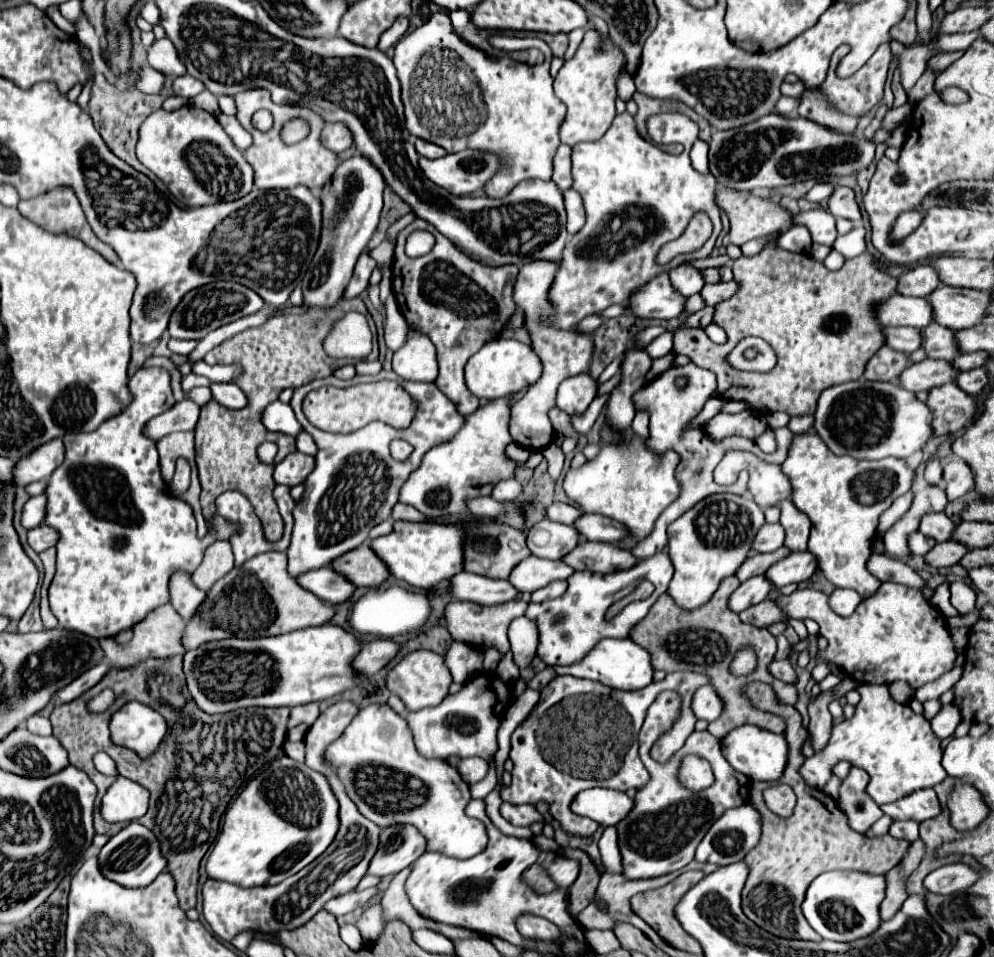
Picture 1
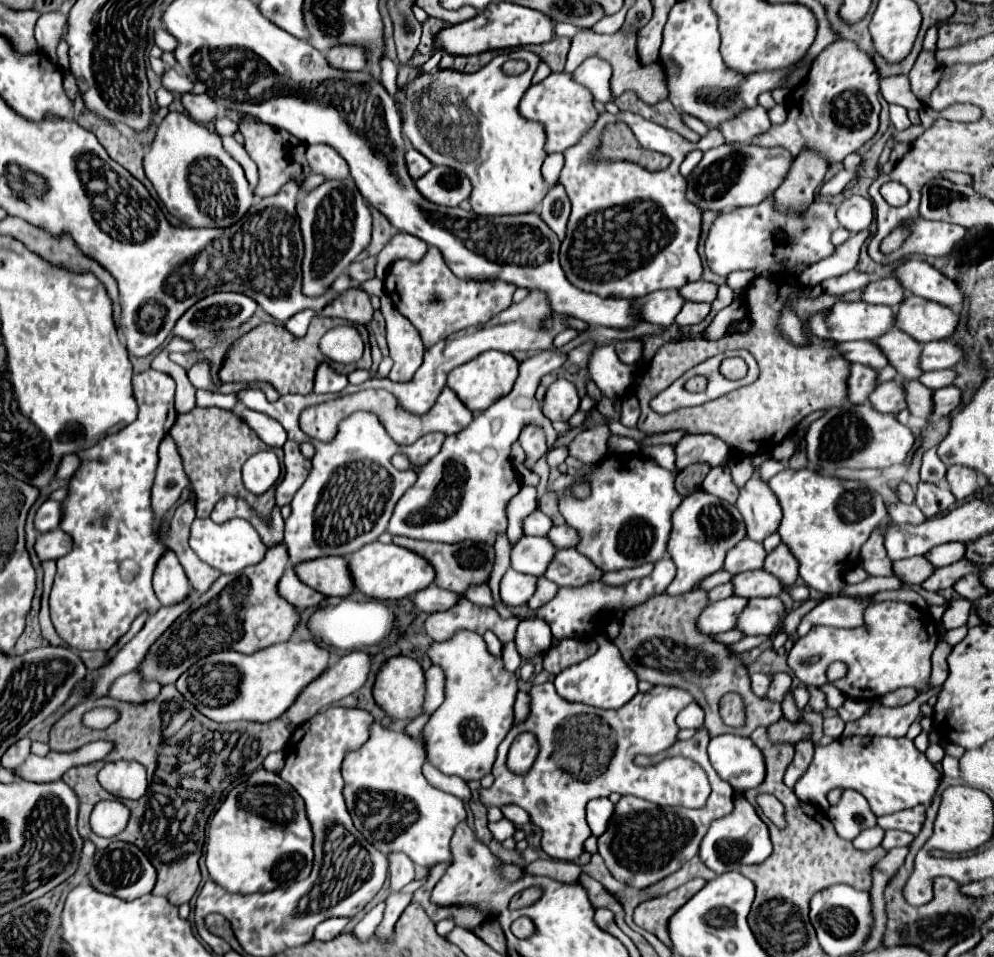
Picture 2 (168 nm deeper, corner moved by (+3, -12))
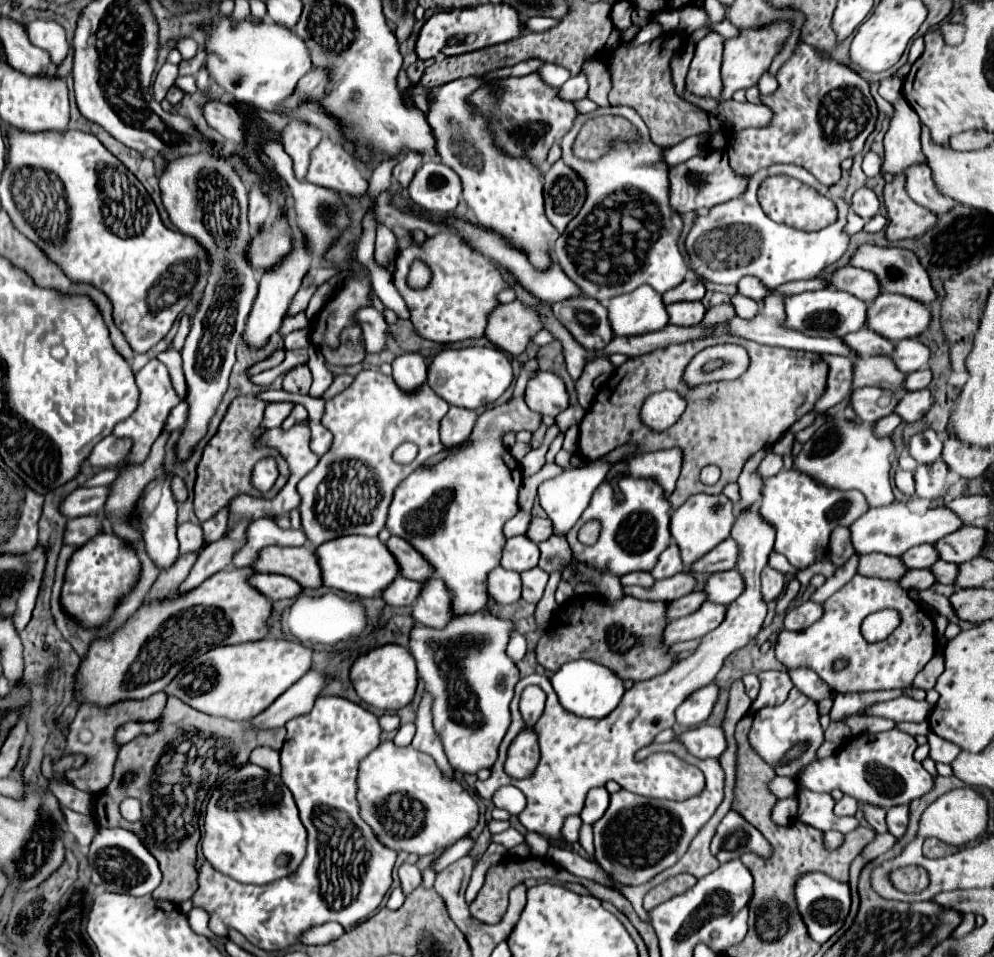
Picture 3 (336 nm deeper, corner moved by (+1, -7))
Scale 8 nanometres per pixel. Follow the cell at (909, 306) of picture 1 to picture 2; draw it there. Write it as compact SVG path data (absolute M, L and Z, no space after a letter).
M838 301L830 309L818 311L808 317L808 329L814 337L818 339L828 339L828 341L856 341L856 339L876 339L884 335L884 331L892 329L892 319L894 311L886 305L870 305L870 303L860 303L860 301Z

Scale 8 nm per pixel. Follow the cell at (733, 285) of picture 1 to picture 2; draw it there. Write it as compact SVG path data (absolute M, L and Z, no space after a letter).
M684 303L680 313L676 315L676 325L686 327L686 325L696 325L700 323L710 311L708 303Z

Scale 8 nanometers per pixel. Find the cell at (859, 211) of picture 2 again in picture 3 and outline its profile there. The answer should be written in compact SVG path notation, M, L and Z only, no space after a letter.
M860 188L858 192L854 192L854 196L852 196L852 210L860 218L870 220L872 216L878 214L878 208L880 208L880 202L878 202L876 194L870 188Z

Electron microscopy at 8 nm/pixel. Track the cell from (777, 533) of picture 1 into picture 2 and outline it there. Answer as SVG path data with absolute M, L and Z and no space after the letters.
M744 539L744 541L736 543L736 547L732 547L726 553L724 571L736 575L742 571L762 569L764 559L766 559L766 551L764 551L762 543L752 543L750 539Z

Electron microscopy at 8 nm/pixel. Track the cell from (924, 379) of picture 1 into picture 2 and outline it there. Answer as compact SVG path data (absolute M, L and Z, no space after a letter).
M900 379L886 381L886 383L878 385L878 387L870 393L868 401L870 401L870 405L872 405L878 413L898 413L898 411L906 409L904 391L900 391Z

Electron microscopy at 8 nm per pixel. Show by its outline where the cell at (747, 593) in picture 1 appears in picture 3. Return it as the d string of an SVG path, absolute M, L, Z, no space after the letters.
M704 602L694 614L670 622L664 632L664 642L676 644L682 640L702 638L710 630L714 630L722 622L722 618L726 618L726 606L718 606L716 602Z

